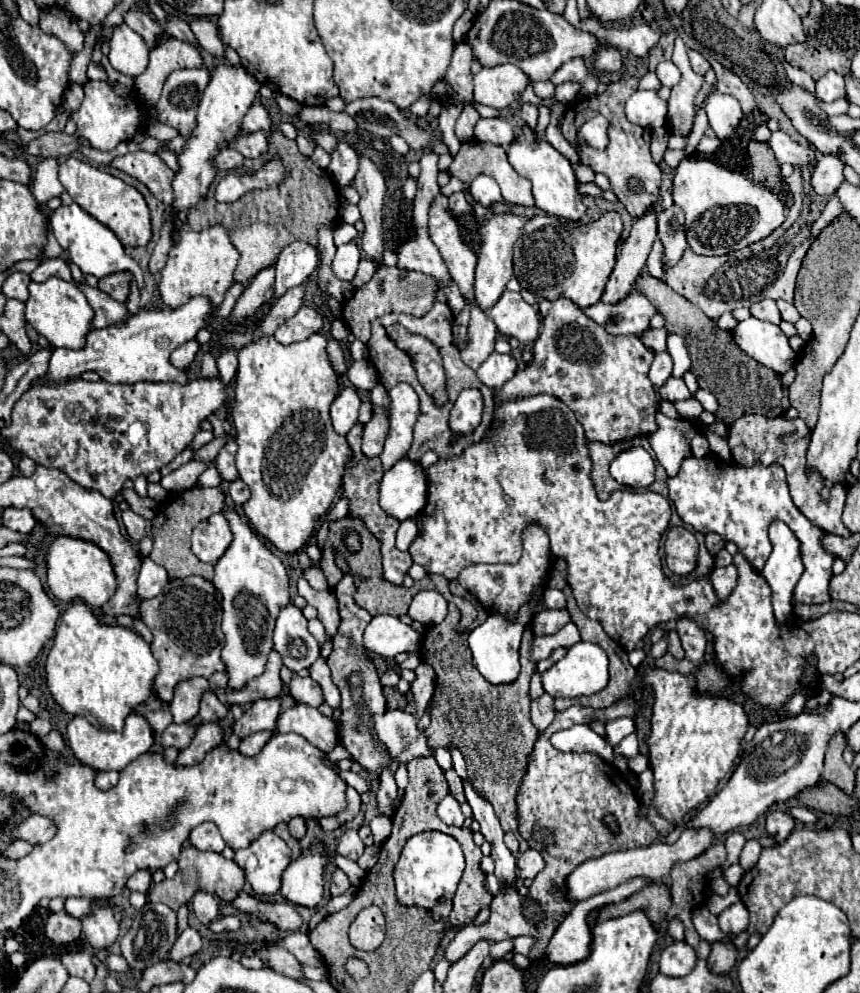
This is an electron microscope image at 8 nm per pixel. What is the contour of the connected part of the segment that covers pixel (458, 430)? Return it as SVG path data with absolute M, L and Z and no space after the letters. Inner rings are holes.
M464 390L458 400L454 402L454 408L450 412L450 430L452 438L450 442L456 442L462 436L468 436L476 430L476 426L482 420L482 394L476 390Z

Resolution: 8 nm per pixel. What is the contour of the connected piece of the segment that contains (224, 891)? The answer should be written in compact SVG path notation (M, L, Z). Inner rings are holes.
M194 846L182 848L182 854L178 858L178 866L180 868L178 868L178 872L174 874L172 880L162 880L154 886L152 892L148 892L150 902L162 902L162 904L170 906L172 910L178 910L180 904L190 902L192 896L200 890L214 894L220 900L230 902L238 896L238 892L242 890L242 886L246 882L242 868L234 860L226 860L222 854L216 854L216 852L200 852Z

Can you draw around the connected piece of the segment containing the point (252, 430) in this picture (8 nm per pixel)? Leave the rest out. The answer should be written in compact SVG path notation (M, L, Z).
M312 334L302 342L282 346L274 340L274 336L266 336L238 352L240 364L234 384L236 400L232 408L238 444L236 468L252 492L250 500L244 504L244 514L250 526L284 554L306 550L316 522L326 516L336 492L340 490L344 464L350 458L346 438L336 434L330 422L332 396L338 394L338 374L326 358L326 342L328 340L322 334Z

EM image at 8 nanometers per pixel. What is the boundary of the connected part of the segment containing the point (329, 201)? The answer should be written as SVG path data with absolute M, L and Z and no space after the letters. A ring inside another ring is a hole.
M272 132L270 142L272 142L272 160L282 160L282 164L286 164L288 170L288 176L286 180L282 180L282 184L270 190L246 192L246 196L240 196L236 202L230 204L216 202L214 188L210 188L206 198L200 200L194 210L190 210L188 218L188 226L194 232L206 230L208 226L214 224L222 224L230 232L230 240L234 248L238 248L240 252L238 268L234 270L234 280L244 286L262 268L274 264L282 248L286 248L294 240L306 240L308 244L316 244L320 226L338 224L340 196L328 172L318 168L310 158L302 156L298 152L296 142L284 138L280 132Z

